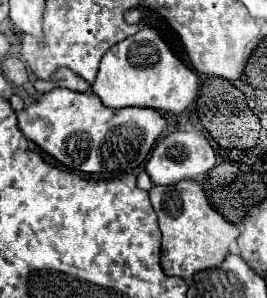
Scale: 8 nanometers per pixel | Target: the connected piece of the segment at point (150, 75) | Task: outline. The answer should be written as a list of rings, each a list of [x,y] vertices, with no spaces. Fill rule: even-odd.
[[[141,25],[139,31],[121,43],[113,45],[101,59],[93,93],[107,107],[153,107],[167,113],[181,113],[199,91],[197,73],[187,67],[163,41],[159,31],[151,25]]]

